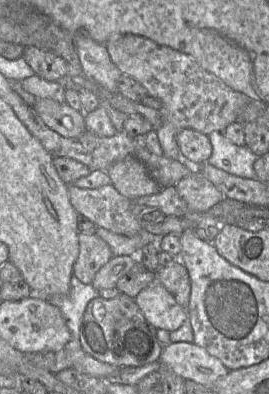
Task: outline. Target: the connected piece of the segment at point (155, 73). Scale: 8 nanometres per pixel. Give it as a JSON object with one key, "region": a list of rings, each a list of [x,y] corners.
{"region":[[[123,34],[105,43],[111,61],[122,74],[138,81],[147,94],[159,99],[162,106],[161,124],[156,128],[163,155],[183,160],[176,136],[183,129],[197,130],[209,135],[236,122],[239,111],[251,101],[245,94],[235,91],[213,73],[205,70],[193,57],[151,39]]]}

